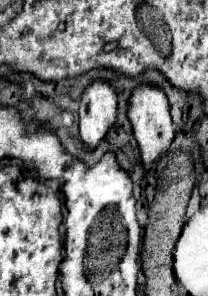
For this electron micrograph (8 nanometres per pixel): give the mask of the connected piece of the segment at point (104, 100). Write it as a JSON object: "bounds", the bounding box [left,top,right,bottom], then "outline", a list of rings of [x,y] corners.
{"bounds":[78,78,116,146],"outline":[[[96,78],[84,88],[78,104],[78,118],[80,138],[86,146],[98,146],[108,128],[116,122],[116,106],[116,92],[106,80]]]}

